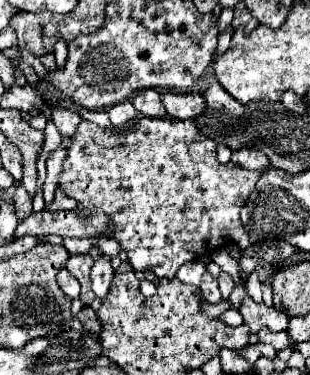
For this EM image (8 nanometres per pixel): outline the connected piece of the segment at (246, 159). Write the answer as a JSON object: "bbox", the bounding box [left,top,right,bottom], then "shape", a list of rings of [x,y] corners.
{"bbox":[235,148,269,170],"shape":[[[241,148],[241,150],[237,150],[235,162],[239,166],[243,166],[245,170],[263,170],[263,168],[269,166],[267,156],[261,150],[255,150],[255,148]]]}

